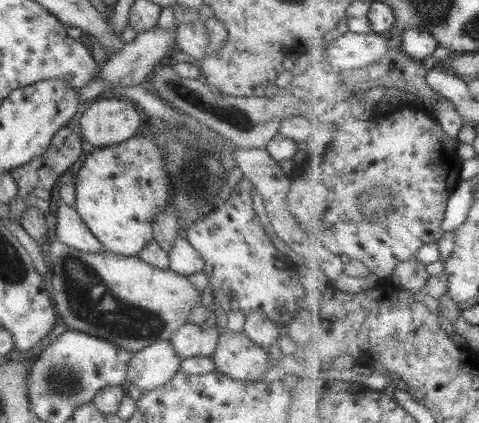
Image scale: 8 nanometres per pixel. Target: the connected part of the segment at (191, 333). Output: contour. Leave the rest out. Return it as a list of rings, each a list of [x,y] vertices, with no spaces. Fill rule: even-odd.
[[[184,323],[178,330],[170,336],[170,346],[181,359],[191,356],[210,357],[216,349],[216,343],[221,329],[219,327],[197,326],[192,323]]]

